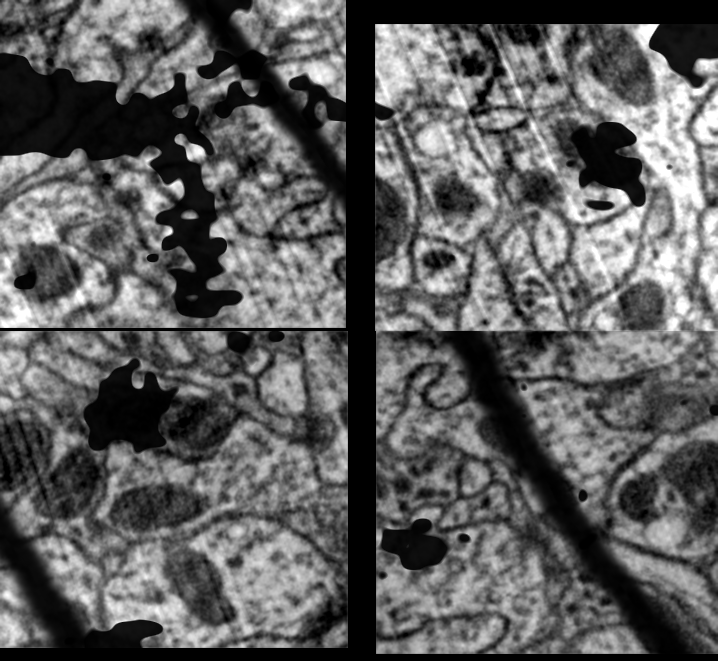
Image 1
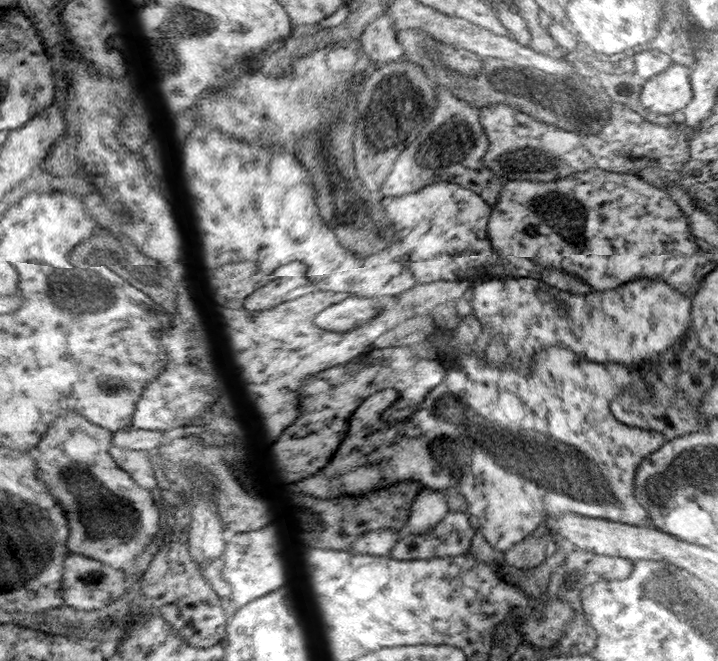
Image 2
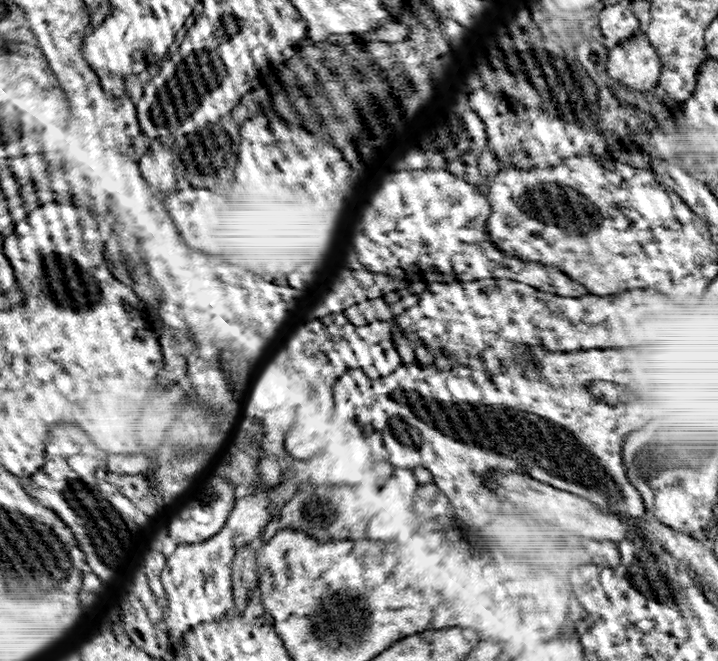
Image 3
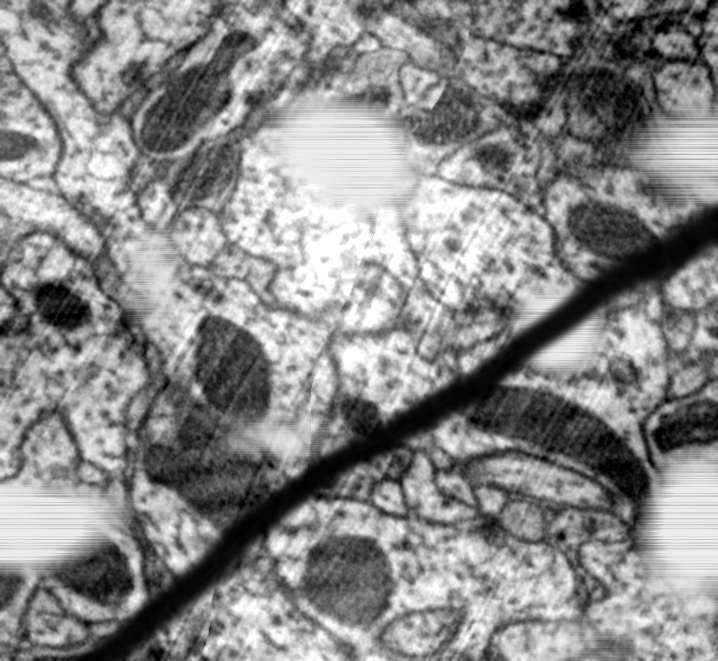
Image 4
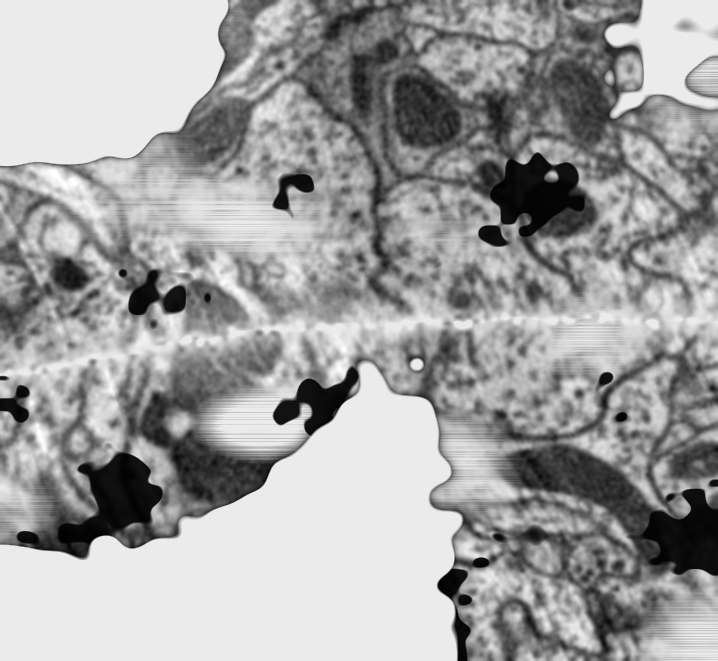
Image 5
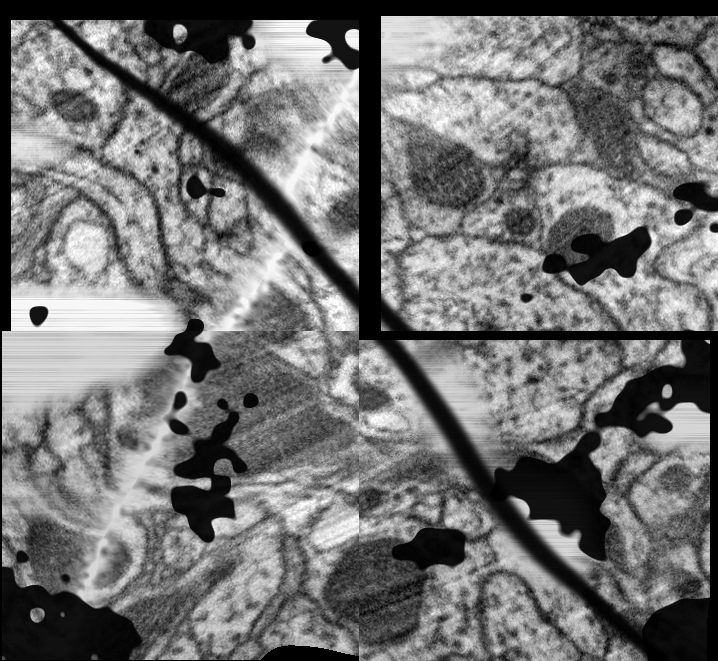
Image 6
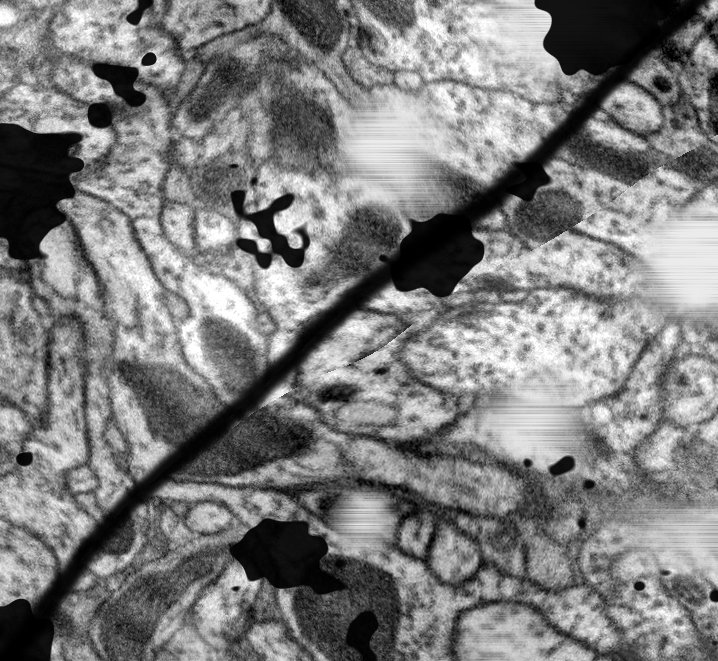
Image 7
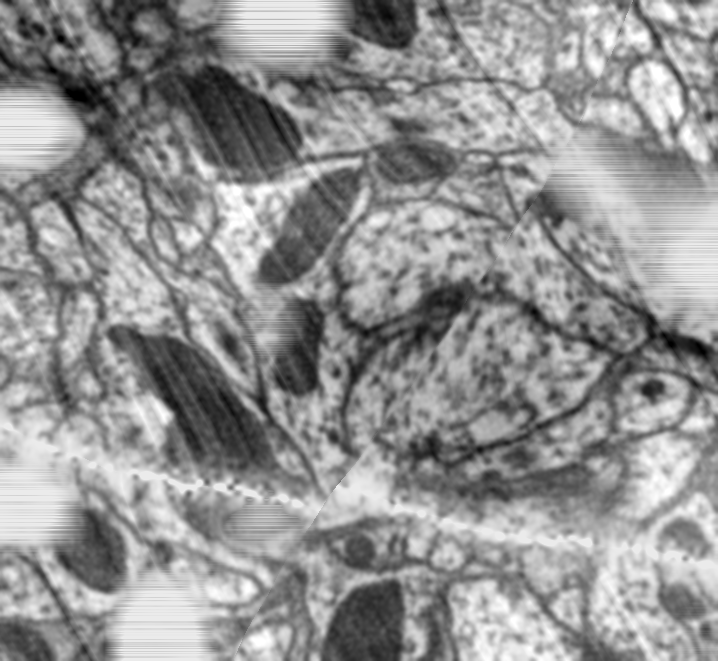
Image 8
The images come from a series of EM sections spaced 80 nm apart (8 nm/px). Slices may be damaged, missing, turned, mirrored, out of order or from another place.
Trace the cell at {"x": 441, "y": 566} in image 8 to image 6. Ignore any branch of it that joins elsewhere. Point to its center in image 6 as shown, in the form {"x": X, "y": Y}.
{"x": 459, "y": 515}

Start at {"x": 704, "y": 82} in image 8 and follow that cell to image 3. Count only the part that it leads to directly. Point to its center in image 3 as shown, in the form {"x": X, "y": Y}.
{"x": 618, "y": 24}

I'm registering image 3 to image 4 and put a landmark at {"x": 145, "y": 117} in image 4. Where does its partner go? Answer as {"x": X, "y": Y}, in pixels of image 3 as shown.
{"x": 154, "y": 93}

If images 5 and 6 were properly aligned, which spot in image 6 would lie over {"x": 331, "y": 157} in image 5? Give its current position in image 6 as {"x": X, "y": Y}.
{"x": 325, "y": 200}

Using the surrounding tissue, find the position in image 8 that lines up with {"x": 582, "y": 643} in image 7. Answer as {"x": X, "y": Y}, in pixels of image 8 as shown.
{"x": 571, "y": 641}

